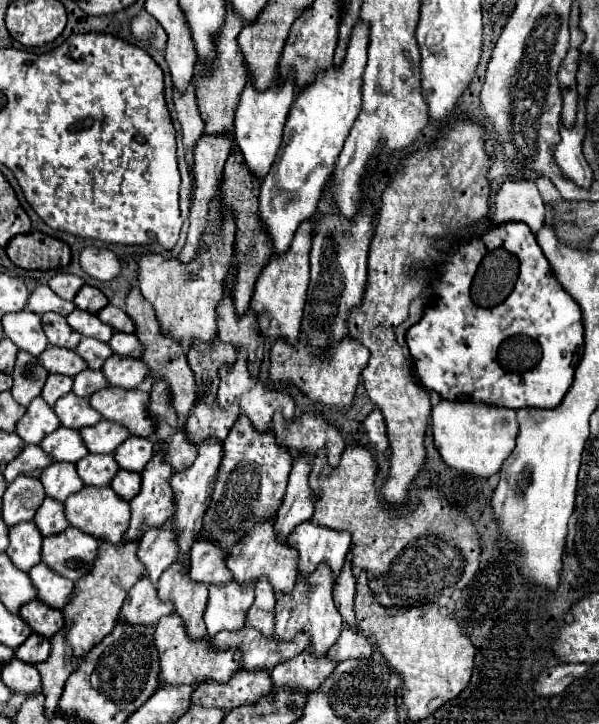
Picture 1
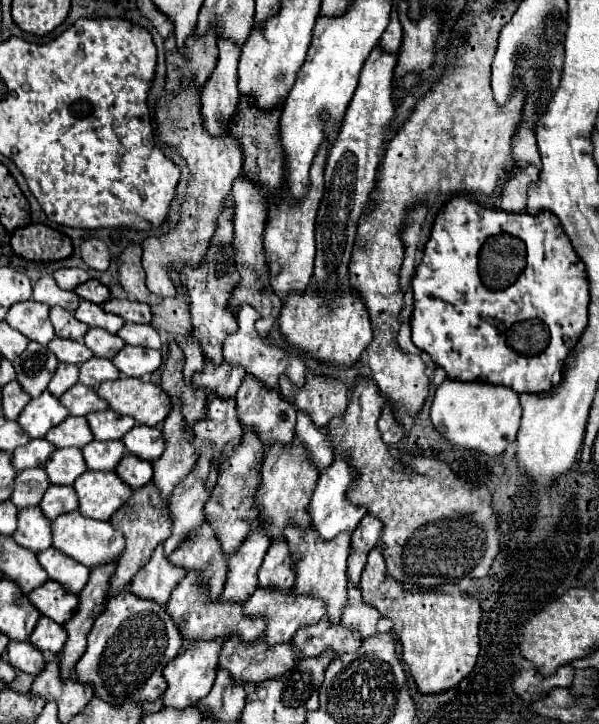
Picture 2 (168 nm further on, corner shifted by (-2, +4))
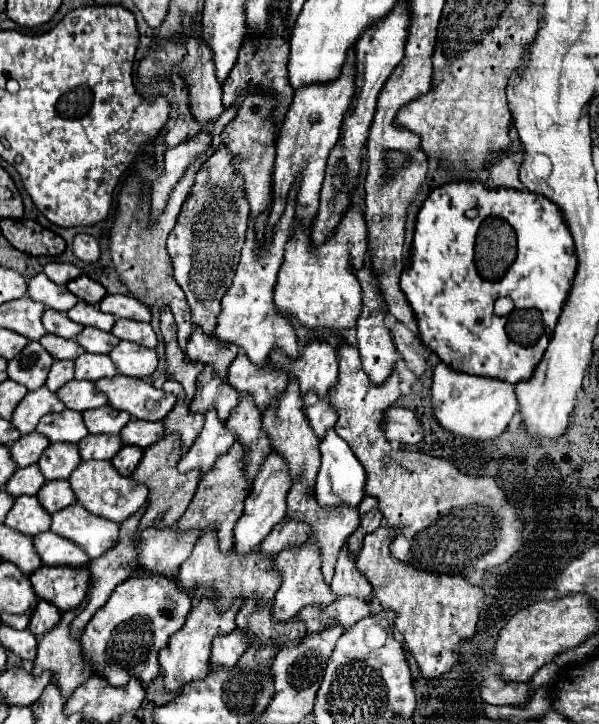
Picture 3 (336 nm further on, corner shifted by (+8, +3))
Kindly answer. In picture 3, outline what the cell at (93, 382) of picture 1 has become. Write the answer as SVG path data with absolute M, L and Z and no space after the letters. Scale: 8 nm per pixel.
M81 354L75 360L75 380L99 380L99 378L107 378L107 376L115 376L117 368L111 362L109 356L103 354Z

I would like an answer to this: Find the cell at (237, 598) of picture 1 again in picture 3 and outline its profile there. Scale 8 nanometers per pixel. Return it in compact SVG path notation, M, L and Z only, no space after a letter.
M271 452L269 460L265 460L265 468L261 468L261 476L257 476L257 480L253 482L253 490L249 492L247 500L245 500L245 510L243 516L237 520L233 532L235 532L235 550L241 556L251 554L257 544L261 544L261 540L271 532L271 528L275 524L279 524L285 516L285 496L289 492L291 484L289 480L285 480L285 464L281 464L281 458Z

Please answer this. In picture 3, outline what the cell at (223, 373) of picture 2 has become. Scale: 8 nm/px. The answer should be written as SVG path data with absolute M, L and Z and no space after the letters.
M195 328L187 344L187 356L191 362L211 366L217 376L225 378L231 362L237 356L237 348L225 348L225 344L217 344L215 336L205 336Z

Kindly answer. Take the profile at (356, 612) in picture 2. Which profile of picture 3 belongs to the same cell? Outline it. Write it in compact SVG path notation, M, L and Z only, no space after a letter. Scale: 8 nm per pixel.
M341 548L341 554L337 558L337 566L335 566L335 576L331 582L331 592L337 598L343 596L357 596L361 600L371 600L373 598L373 588L369 582L365 582L365 576L357 574L357 566L355 560L349 558L347 548Z

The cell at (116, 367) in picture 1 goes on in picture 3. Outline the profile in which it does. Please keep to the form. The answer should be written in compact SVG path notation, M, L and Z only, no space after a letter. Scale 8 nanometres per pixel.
M119 342L111 352L109 358L117 366L119 374L133 376L133 378L145 378L151 376L157 368L155 350L149 350L135 342Z

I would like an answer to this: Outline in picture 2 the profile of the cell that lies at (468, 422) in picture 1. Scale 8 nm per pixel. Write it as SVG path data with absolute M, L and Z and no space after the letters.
M445 379L435 391L431 421L435 429L457 447L483 451L487 455L501 455L505 447L515 441L519 431L519 395L515 395L509 387L495 387L491 383L463 383L457 379Z

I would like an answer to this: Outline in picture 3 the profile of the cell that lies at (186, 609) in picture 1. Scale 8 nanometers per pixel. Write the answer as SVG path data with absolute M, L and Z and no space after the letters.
M237 442L225 456L221 456L221 464L217 464L217 472L209 472L205 480L199 482L199 488L195 492L195 498L183 512L183 516L177 520L177 526L187 532L187 530L199 530L199 536L203 536L209 528L215 530L219 550L223 554L229 554L233 548L233 524L237 516L243 512L243 500L241 492L245 492L245 476L241 476L241 464L237 464L237 456L241 456L241 448L237 448Z

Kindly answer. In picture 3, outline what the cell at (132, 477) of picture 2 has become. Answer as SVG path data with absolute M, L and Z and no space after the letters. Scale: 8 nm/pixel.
M123 446L111 460L111 464L117 468L117 472L121 476L131 476L135 466L139 464L143 456L143 450L141 448L129 448L129 446Z

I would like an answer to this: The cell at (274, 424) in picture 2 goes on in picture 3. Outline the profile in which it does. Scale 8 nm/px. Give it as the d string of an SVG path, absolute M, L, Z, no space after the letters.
M239 352L237 360L233 360L227 380L241 396L251 394L261 412L265 412L271 400L283 394L289 384L289 378L283 372L273 370L271 364L267 364L265 368L257 368L249 362L245 352Z

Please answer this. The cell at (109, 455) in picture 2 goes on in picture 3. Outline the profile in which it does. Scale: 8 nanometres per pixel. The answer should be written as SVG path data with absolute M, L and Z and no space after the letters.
M87 434L79 442L79 454L81 460L111 460L121 450L121 438L119 436L97 436Z

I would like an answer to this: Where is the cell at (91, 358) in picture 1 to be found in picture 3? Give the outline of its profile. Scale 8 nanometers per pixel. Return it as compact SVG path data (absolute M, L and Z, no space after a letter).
M83 328L83 332L75 340L87 352L93 352L93 354L109 354L111 348L115 348L119 344L117 336L113 336L111 332L97 330L97 328Z

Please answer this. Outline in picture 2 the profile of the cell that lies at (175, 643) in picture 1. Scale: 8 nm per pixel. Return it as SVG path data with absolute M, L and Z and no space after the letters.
M189 571L173 589L171 599L167 603L167 613L177 623L185 647L199 639L215 639L225 635L241 635L245 643L253 643L259 637L263 637L263 619L247 619L247 615L243 615L241 603L219 603L219 597L211 599L207 581L193 571Z

